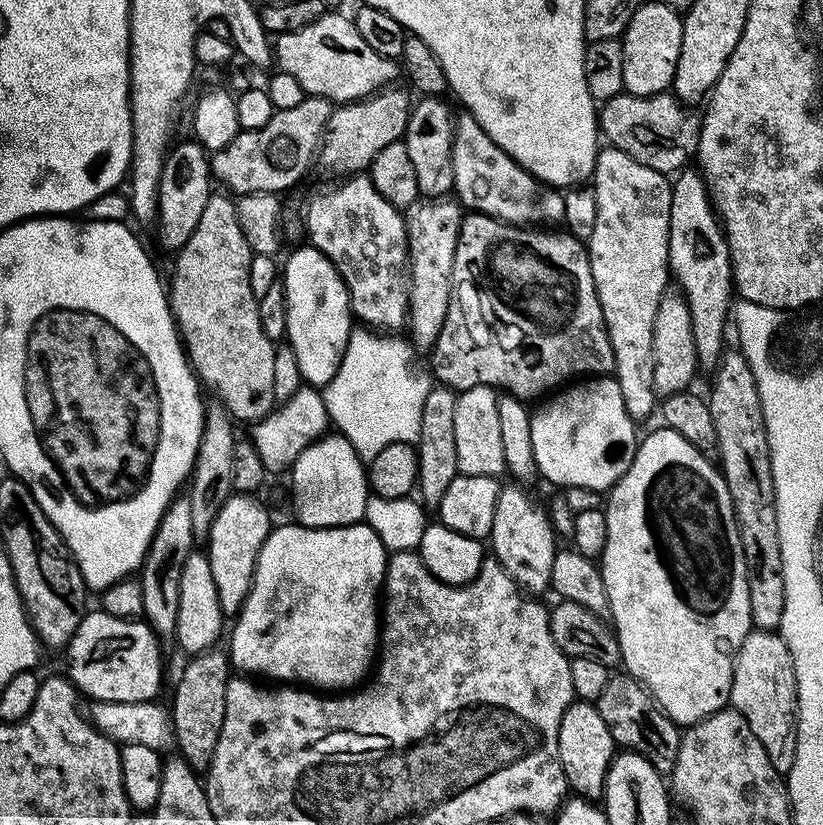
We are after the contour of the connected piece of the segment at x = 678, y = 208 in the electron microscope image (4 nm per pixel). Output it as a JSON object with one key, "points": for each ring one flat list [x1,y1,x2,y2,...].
{"points":[[681,171,671,181,668,266,671,279,680,283,677,284,679,291,683,292,690,306,699,367,712,370,726,351,724,323,727,320,729,323,730,309,734,304,732,260,728,257,728,243,720,227,720,217,712,207,712,197,708,195,708,185,699,171,688,171]]}

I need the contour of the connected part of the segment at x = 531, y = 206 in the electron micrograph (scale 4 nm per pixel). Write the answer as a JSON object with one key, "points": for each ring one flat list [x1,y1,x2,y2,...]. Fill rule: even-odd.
{"points":[[465,119,465,124,455,129,454,139,452,142,452,165,454,166,454,196,457,201,465,209,475,210,486,214,487,216,497,216,500,220,506,220,510,224,517,226,528,226,531,220,536,220,541,216,544,220,559,221,564,214,564,198,559,191,548,190,544,197,540,200,541,185,536,177,532,176,523,168,510,154,506,154,506,150,502,150,502,146,498,146,490,138,490,134,486,134,486,130,482,130,475,120]]}

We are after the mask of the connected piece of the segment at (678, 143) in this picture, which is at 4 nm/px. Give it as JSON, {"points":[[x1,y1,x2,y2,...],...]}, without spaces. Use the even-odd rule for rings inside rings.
{"points":[[621,94,603,101,598,108,598,132,604,136,609,145,634,158,634,162,642,162,642,166,650,166,650,170,658,170,665,174,676,174,685,167,689,159,695,157,696,148,700,144,700,116,689,110,675,95,629,96]]}

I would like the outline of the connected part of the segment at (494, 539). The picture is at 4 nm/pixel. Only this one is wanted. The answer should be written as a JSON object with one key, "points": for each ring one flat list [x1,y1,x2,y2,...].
{"points":[[516,484,509,488,508,485,501,487,490,543,491,555,506,570,506,574,514,578,517,588,528,594,549,591,552,582,550,570,554,570,558,543,547,514,536,505,535,498,526,489]]}

